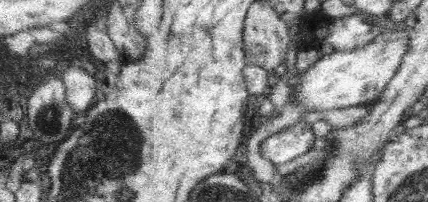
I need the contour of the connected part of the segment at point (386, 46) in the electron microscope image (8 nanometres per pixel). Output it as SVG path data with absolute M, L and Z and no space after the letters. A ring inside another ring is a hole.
M408 26L405 30L388 30L375 41L353 50L336 50L321 54L320 59L304 70L299 83L294 87L295 101L309 111L330 111L344 107L369 106L387 89L392 78L400 69L404 54L409 50L411 41Z

